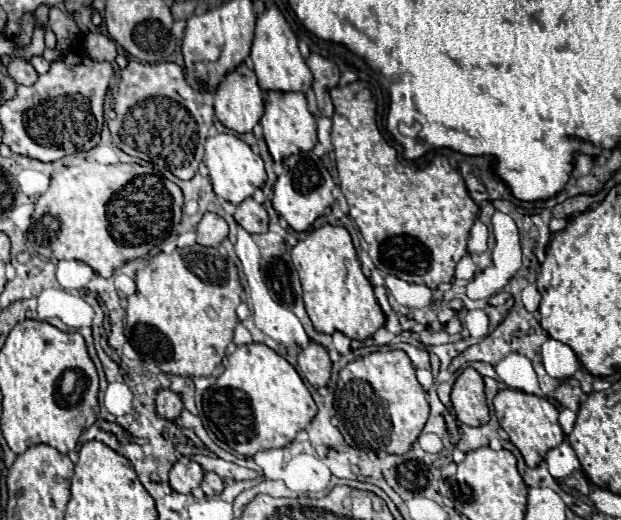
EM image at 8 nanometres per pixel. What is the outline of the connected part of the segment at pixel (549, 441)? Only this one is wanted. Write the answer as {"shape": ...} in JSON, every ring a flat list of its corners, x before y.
{"shape":[[502,389,494,397,494,411,500,427,508,433,510,441,518,447,528,467,536,467,546,457,548,449,554,449,556,445,560,445,560,441,564,441,564,431,558,423,558,407,542,397,528,395,516,389]]}

